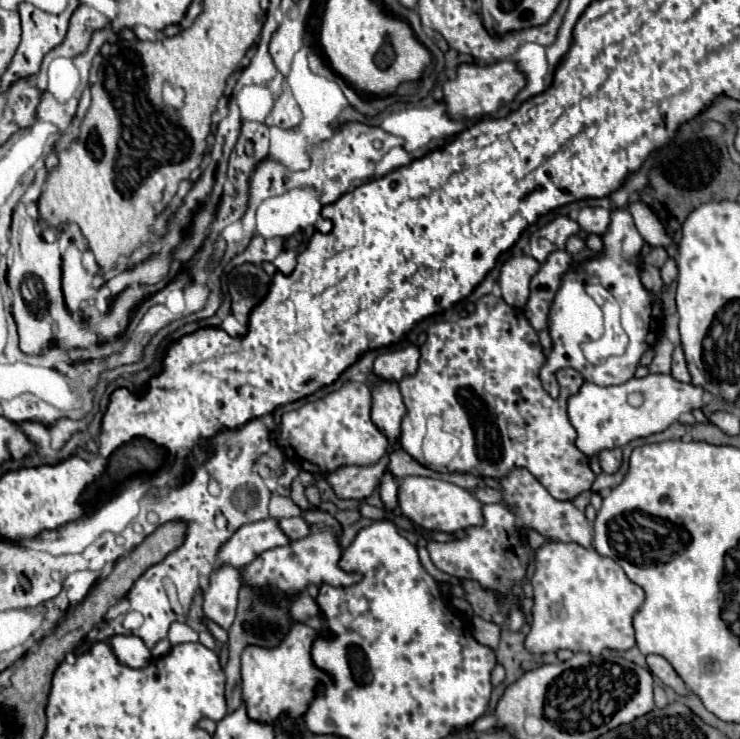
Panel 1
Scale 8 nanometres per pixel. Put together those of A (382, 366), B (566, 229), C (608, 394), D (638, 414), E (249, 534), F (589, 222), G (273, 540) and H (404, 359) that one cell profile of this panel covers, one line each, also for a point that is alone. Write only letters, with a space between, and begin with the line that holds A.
A H
B
C D
E G
F

